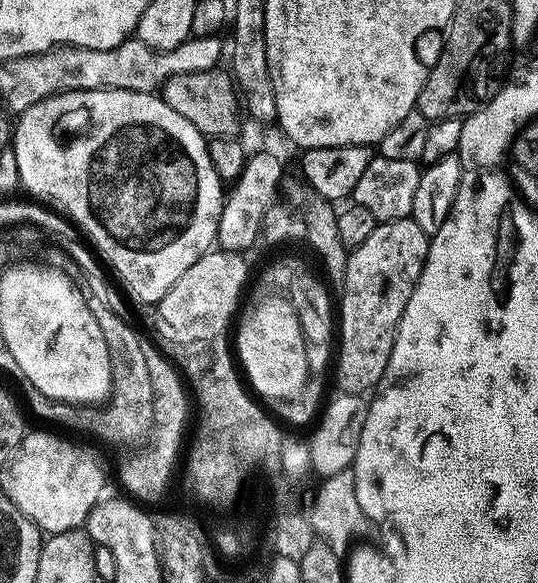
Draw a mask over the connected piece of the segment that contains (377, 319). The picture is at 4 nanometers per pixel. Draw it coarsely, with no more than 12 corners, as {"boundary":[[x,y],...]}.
{"boundary":[[380,222],[347,256],[333,379],[378,387],[429,237]]}

